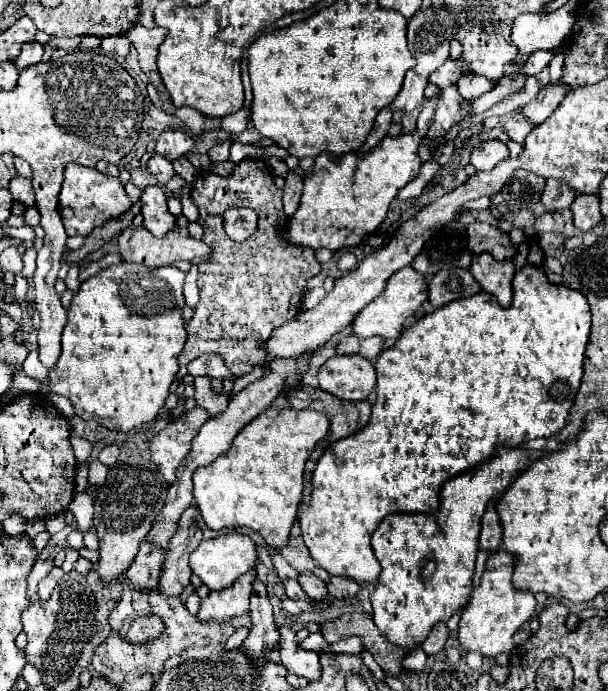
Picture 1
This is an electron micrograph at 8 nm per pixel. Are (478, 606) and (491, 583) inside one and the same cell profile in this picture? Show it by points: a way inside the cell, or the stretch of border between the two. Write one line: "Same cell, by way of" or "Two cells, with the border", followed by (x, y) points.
Same cell, by way of (484, 594)

